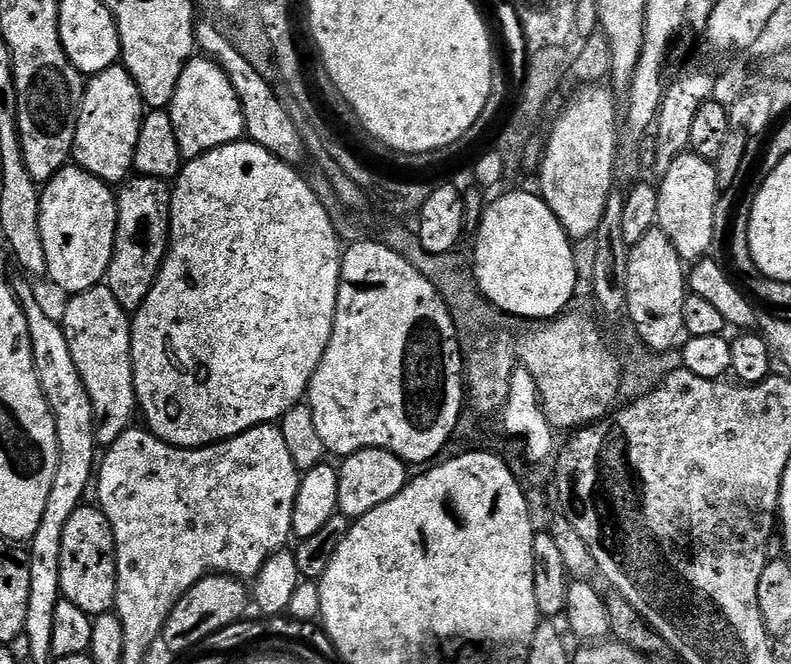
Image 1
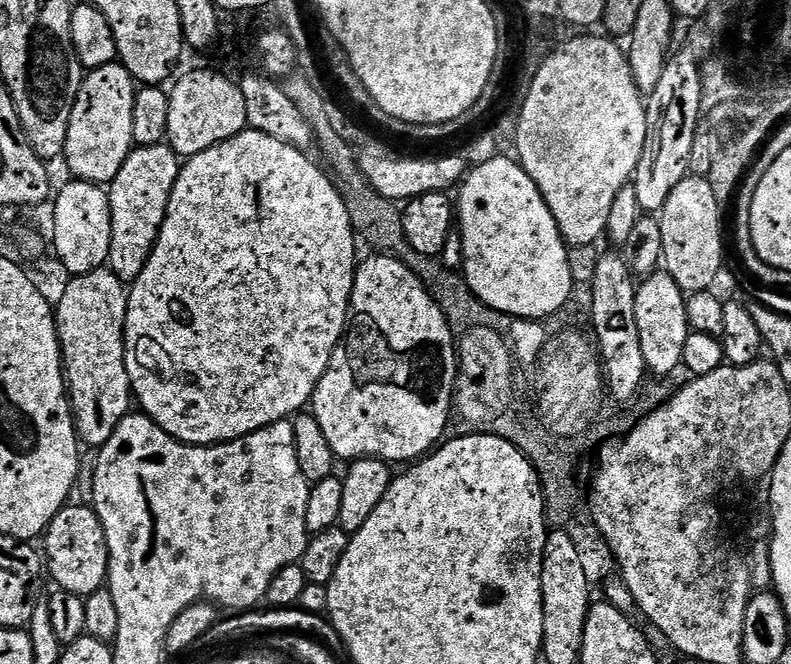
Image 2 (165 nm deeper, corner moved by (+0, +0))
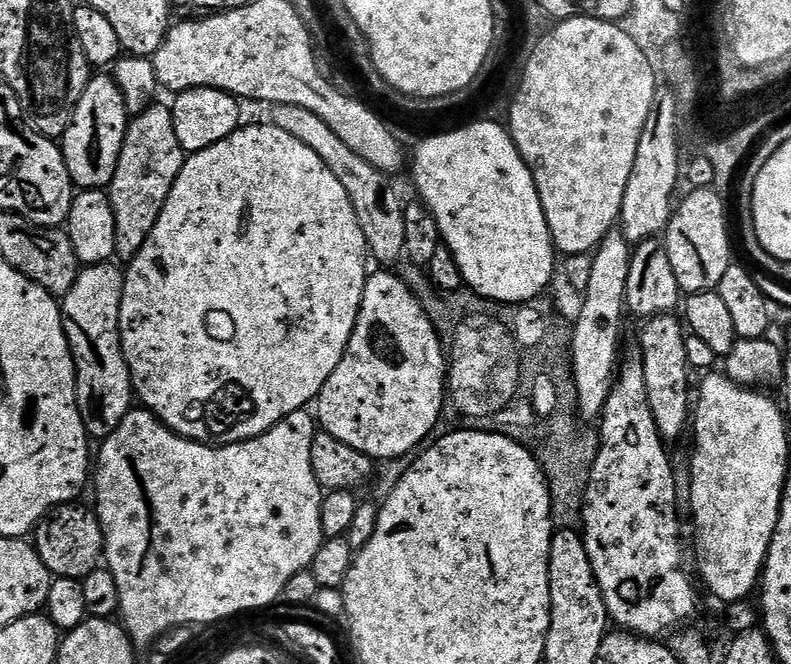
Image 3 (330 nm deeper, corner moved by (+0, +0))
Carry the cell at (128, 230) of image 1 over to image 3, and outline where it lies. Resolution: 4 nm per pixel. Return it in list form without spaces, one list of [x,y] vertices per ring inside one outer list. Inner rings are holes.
[[[156,102],[141,116],[131,117],[122,154],[107,189],[114,210],[114,238],[119,259],[130,262],[138,250],[142,250],[146,238],[150,238],[150,230],[154,230],[154,222],[158,222],[158,214],[162,214],[166,198],[170,198],[170,190],[185,159],[186,154],[178,142],[178,134],[174,134],[171,107],[164,105],[163,108],[160,102]]]

